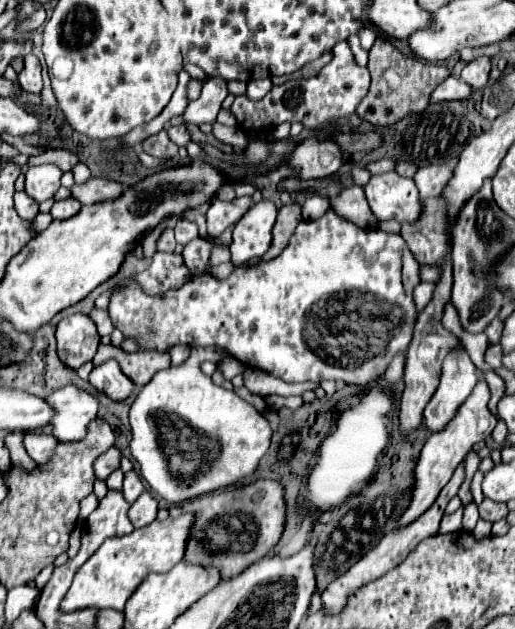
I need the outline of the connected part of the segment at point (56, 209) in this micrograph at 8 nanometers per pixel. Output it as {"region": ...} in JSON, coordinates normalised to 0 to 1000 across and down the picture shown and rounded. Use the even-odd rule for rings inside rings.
{"region":[[[122,316],[122,320],[107,320],[99,329],[99,342],[103,348],[134,348],[146,339],[153,339],[157,323],[150,316]]]}

